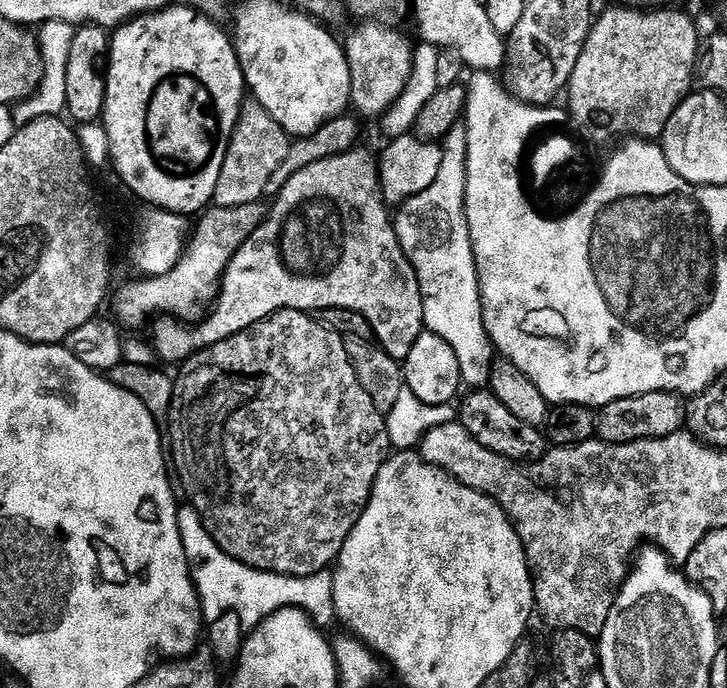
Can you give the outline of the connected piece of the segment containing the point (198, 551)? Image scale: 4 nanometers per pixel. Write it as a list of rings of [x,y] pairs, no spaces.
[[[190,506],[178,511],[178,530],[182,546],[186,550],[188,568],[192,572],[192,583],[200,597],[200,611],[205,621],[222,618],[227,612],[236,612],[244,630],[260,624],[271,612],[279,608],[301,608],[312,618],[313,624],[325,626],[336,620],[332,601],[332,572],[315,572],[313,576],[283,576],[277,572],[263,572],[230,558],[206,530],[198,510]]]

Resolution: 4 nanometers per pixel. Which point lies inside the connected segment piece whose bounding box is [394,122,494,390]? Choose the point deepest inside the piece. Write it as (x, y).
(432, 230)

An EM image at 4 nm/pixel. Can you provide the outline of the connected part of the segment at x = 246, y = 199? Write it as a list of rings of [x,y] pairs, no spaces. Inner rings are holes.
[[[241,104],[236,128],[228,139],[226,158],[222,162],[222,174],[218,174],[218,186],[212,195],[212,204],[217,208],[237,208],[263,201],[266,182],[285,161],[289,145],[288,133],[278,126],[278,122],[274,122],[274,118],[270,118],[261,104]]]

